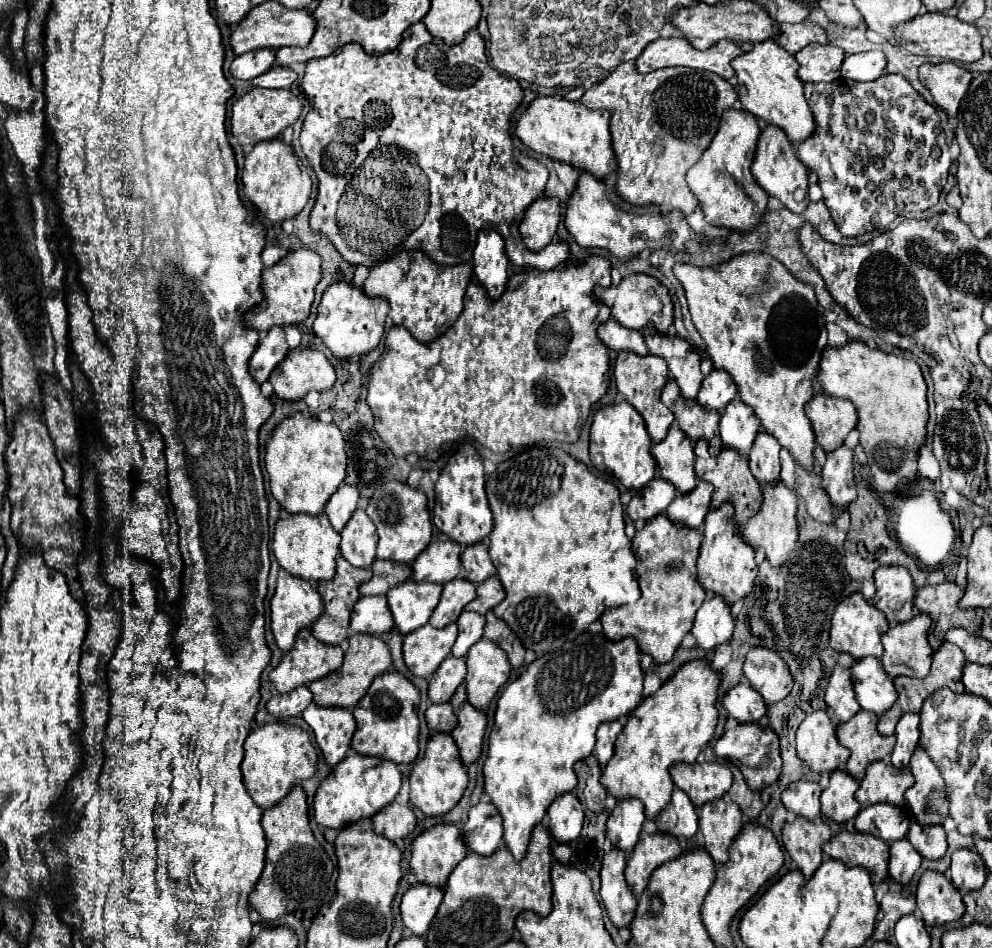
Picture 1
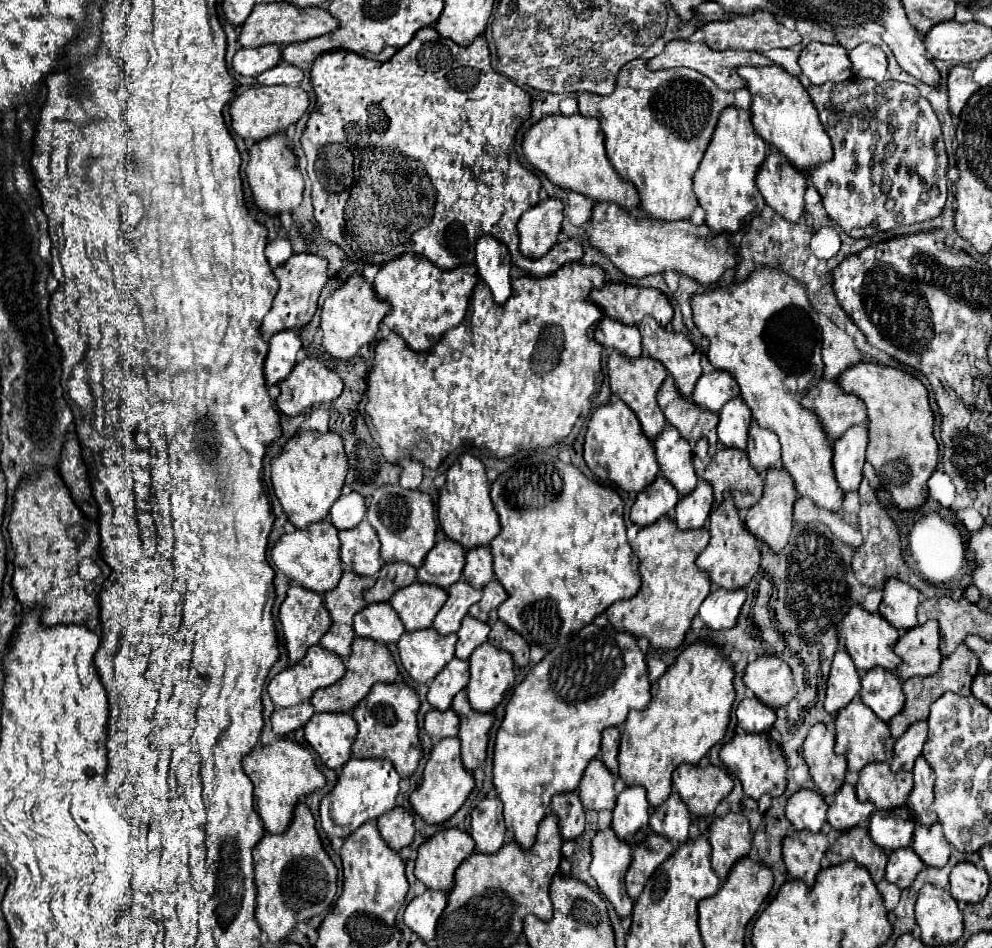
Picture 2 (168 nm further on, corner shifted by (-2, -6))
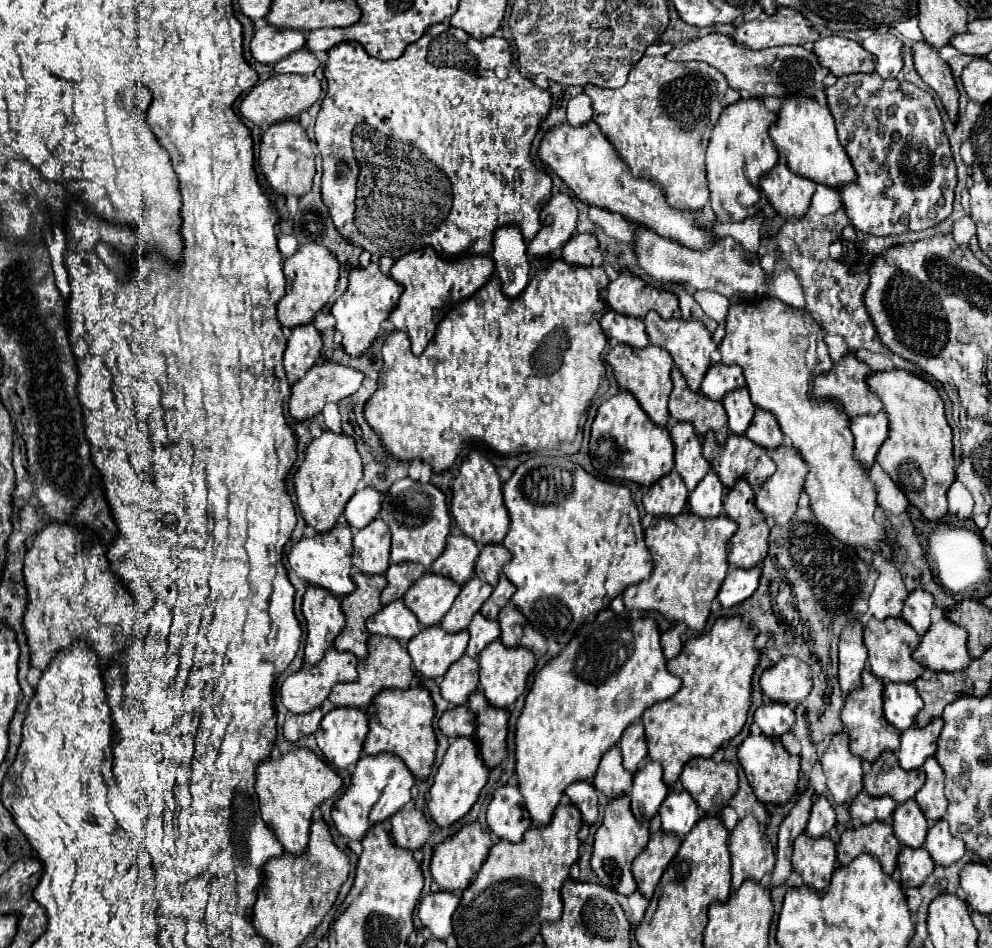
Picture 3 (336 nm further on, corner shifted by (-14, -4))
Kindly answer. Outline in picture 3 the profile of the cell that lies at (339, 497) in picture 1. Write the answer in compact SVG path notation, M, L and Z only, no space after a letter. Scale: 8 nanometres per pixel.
M361 487L347 503L345 507L345 519L351 525L351 529L363 529L369 525L381 509L381 497L375 489L371 487Z

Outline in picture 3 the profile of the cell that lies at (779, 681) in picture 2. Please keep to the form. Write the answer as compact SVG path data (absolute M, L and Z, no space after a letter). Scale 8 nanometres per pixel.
M783 657L761 675L763 695L779 703L801 703L811 691L811 669L797 657Z

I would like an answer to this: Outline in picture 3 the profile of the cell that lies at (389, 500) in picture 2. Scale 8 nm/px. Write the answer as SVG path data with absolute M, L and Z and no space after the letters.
M411 479L395 481L391 489L385 493L383 509L379 515L389 525L393 535L391 541L393 563L415 561L421 563L425 569L429 569L431 563L443 553L451 529L451 517L445 495L433 483L417 483Z

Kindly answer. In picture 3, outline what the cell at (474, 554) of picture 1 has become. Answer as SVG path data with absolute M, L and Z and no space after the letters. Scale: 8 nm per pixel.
M485 545L479 553L479 561L475 565L475 577L489 585L497 585L499 573L503 565L511 559L511 553L503 545Z

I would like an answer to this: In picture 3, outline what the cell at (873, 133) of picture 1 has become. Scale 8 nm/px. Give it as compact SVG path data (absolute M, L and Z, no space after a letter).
M857 73L839 77L835 85L827 87L827 105L837 123L837 135L851 157L857 179L839 189L845 213L855 231L867 235L897 235L905 231L921 231L941 223L953 211L955 197L955 161L951 155L949 137L943 127L941 113L929 91L901 83L897 79L883 79L877 73Z

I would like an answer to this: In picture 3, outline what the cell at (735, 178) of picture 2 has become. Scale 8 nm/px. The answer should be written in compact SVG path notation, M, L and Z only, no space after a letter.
M739 99L723 109L719 123L715 125L707 149L707 181L711 191L711 207L719 223L743 221L749 211L759 203L759 177L769 173L779 159L779 153L769 137L769 125L775 121L775 113L767 111L761 99Z

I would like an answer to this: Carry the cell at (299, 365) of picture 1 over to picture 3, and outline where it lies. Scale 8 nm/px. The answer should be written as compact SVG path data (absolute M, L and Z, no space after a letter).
M315 363L307 375L303 379L299 379L293 387L291 387L291 399L289 399L289 413L297 419L297 421L307 421L315 415L321 413L321 409L325 407L325 403L339 403L341 399L353 395L363 381L363 373L353 369L353 367L343 367L343 365L335 365L335 363Z

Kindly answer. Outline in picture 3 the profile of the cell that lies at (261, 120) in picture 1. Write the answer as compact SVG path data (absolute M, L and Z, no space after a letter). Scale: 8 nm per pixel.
M273 75L267 81L255 85L251 93L241 101L239 111L245 119L255 123L257 127L269 127L281 121L289 121L307 111L321 97L321 83L315 75L299 77L299 75Z

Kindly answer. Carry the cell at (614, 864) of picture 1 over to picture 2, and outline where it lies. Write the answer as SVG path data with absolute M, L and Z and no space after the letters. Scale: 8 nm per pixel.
M611 827L597 831L591 839L591 877L599 891L615 907L619 917L629 917L633 901L625 891L625 871L631 863L631 847L623 843Z

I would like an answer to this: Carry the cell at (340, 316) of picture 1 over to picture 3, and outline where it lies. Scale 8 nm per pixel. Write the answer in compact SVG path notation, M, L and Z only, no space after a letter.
M369 263L363 269L355 267L349 273L347 291L331 307L331 315L337 321L335 329L343 333L341 345L349 357L359 357L371 347L371 343L377 339L377 335L381 331L381 323L385 319L389 319L391 311L397 307L401 293L403 293L403 287L399 283L395 283L389 275L383 275L379 271L377 263Z

